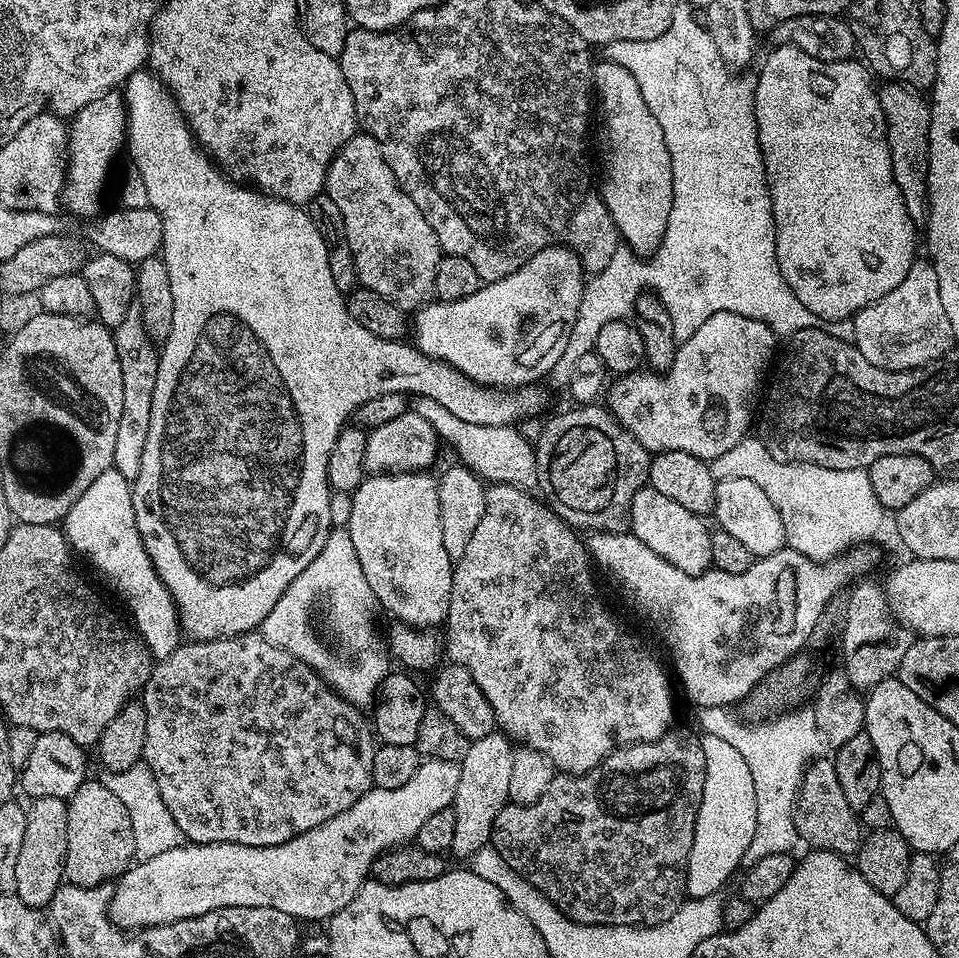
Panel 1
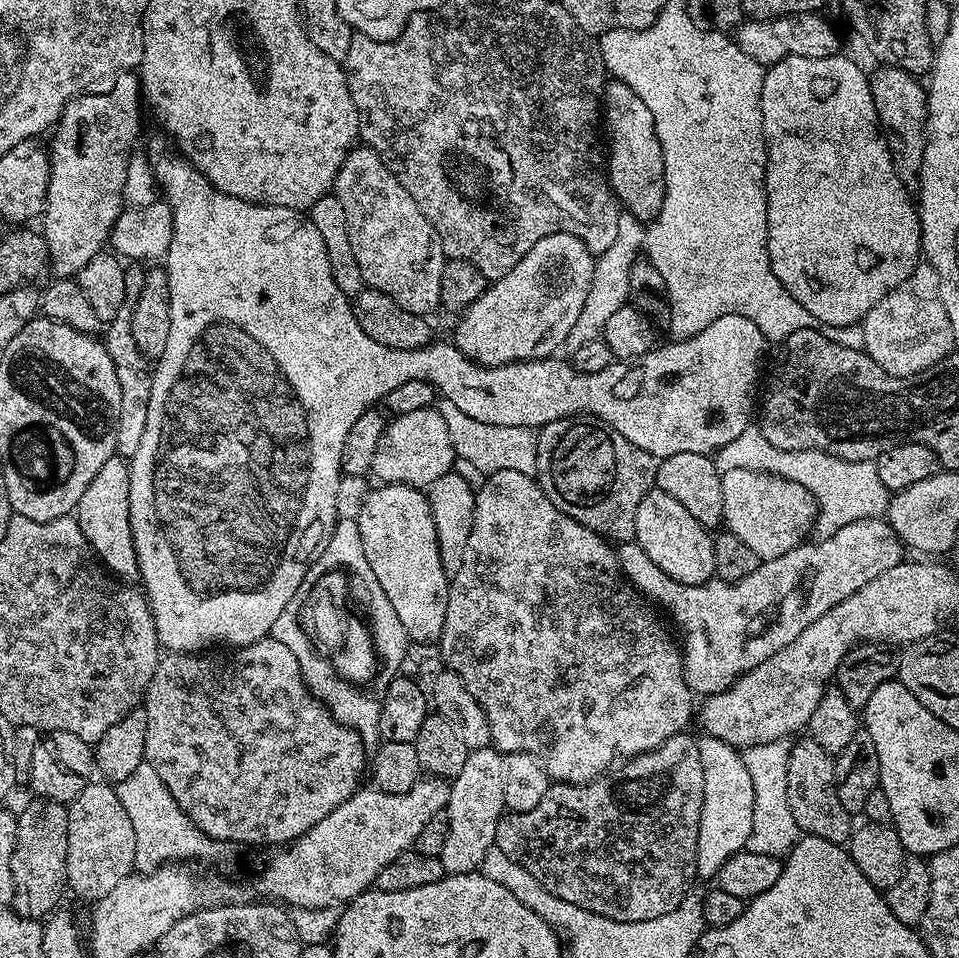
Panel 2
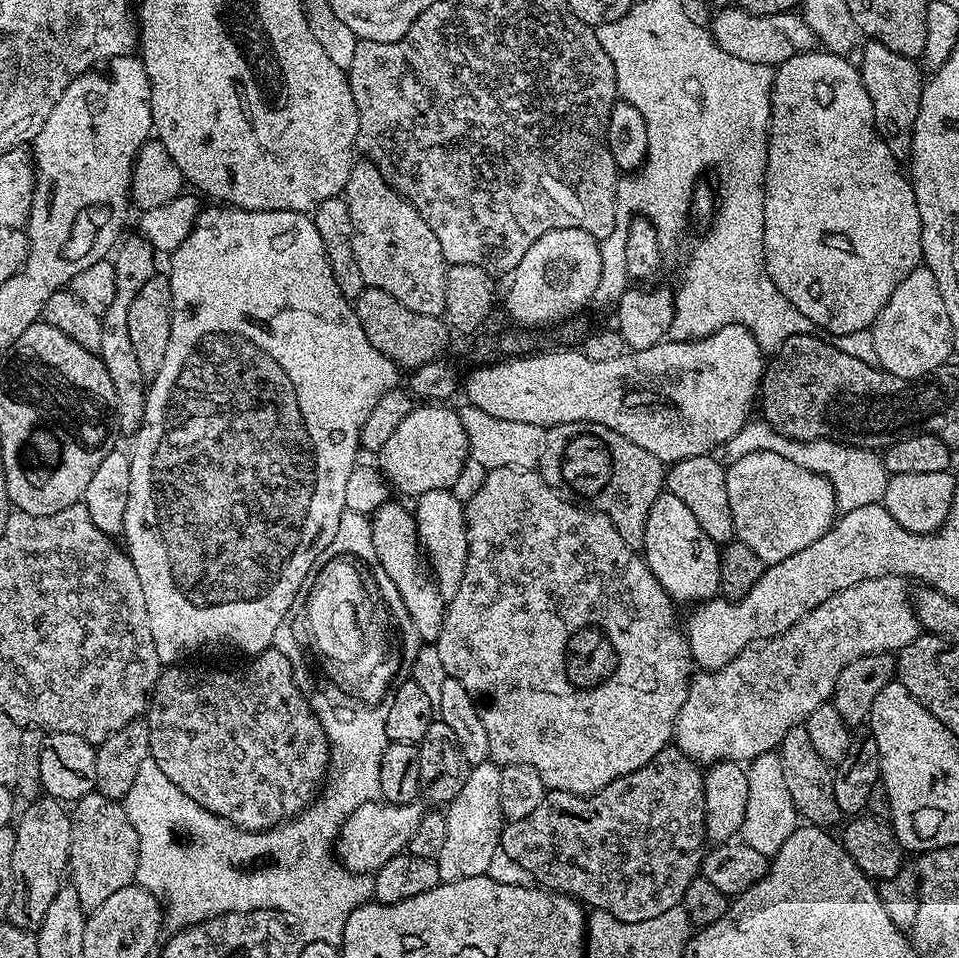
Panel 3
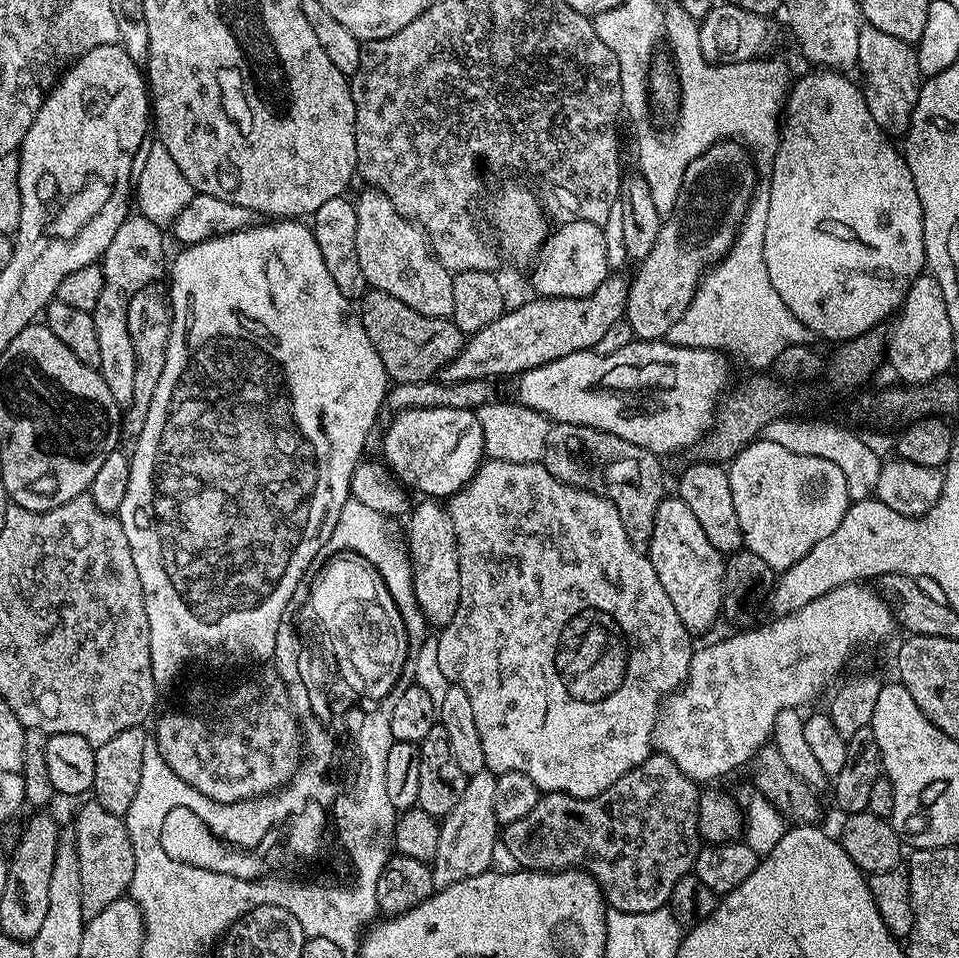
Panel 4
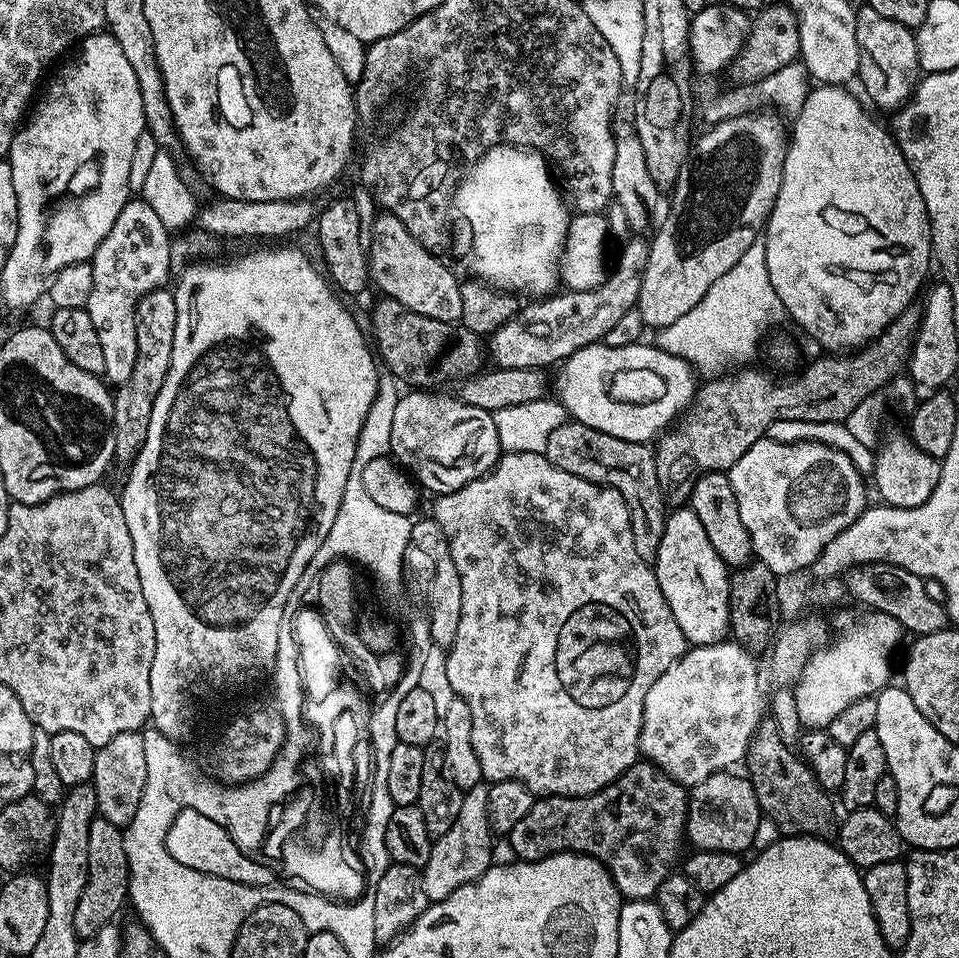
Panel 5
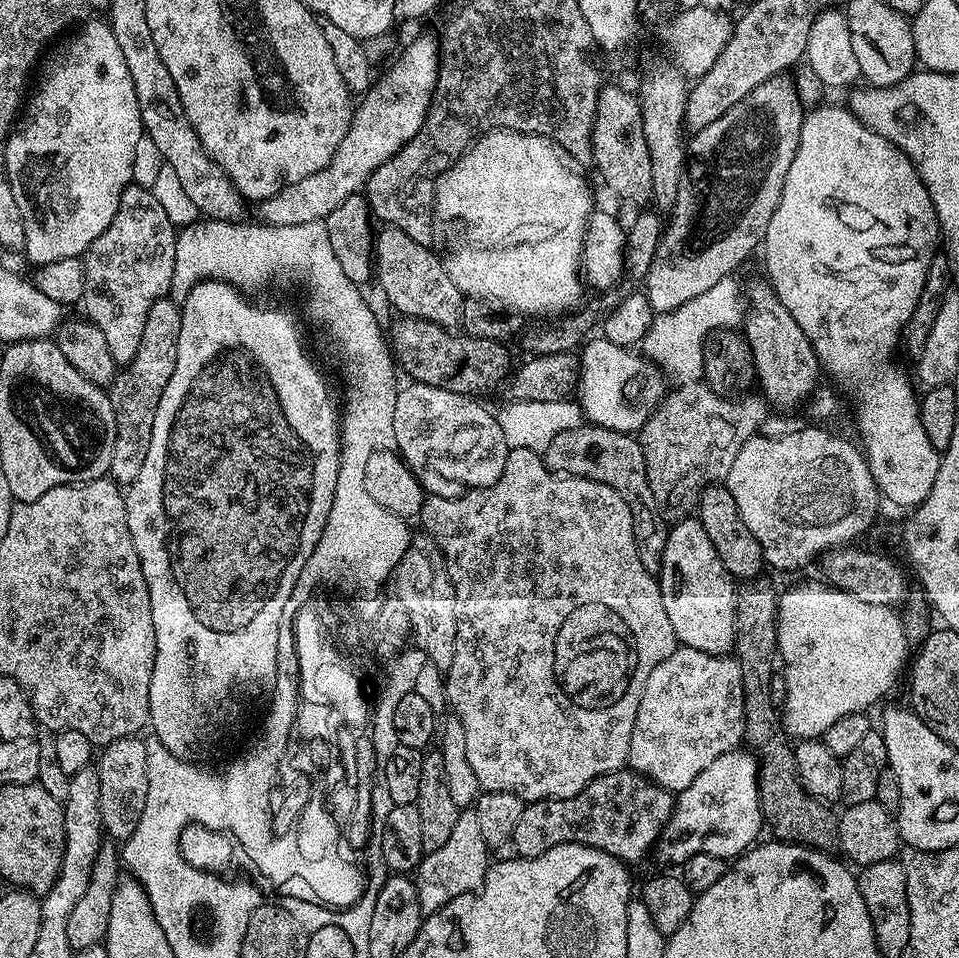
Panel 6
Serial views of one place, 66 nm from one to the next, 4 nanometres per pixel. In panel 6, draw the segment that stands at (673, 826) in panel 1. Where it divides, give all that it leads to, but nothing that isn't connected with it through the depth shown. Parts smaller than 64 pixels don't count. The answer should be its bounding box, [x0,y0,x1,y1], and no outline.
[510,772,673,866]

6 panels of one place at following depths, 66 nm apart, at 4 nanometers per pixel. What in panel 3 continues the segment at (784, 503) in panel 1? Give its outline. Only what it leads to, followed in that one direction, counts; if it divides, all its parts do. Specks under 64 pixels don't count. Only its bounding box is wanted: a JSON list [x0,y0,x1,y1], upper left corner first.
[722,418,890,513]

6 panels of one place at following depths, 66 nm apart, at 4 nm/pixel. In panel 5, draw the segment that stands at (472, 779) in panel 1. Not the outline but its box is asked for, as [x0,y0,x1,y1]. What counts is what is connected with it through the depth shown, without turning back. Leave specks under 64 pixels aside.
[422,783,494,902]

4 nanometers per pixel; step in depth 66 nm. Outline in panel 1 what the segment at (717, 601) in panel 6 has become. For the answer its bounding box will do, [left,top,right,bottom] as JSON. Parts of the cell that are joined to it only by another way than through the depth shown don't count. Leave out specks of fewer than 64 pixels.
[630,486,712,574]

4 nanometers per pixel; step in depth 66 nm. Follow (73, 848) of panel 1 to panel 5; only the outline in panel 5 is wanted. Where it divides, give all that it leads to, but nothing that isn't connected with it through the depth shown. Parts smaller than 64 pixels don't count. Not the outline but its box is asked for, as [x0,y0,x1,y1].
[74,819,128,940]

